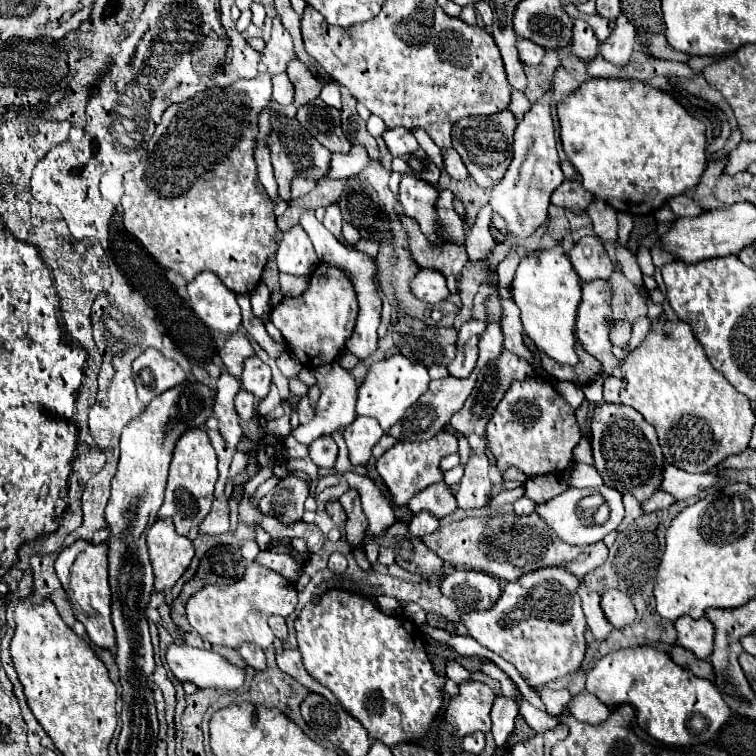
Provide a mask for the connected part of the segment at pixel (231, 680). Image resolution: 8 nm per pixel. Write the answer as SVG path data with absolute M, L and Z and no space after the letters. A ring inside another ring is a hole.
M172 644L166 652L166 662L178 682L192 682L198 688L240 690L246 672L230 664L212 650L202 650L186 644Z

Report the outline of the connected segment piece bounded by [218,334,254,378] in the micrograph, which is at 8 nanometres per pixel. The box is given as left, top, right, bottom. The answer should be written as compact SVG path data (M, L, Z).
M232 334L232 336L224 342L224 346L220 348L218 354L220 354L220 360L224 362L224 368L226 368L232 376L238 378L238 376L242 374L244 358L252 356L254 350L252 350L252 346L250 346L250 342L248 342L246 336L242 336L242 334Z

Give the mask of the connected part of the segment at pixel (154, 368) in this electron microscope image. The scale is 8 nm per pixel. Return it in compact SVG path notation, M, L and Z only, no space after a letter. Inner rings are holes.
M148 348L134 360L132 378L138 388L138 400L148 404L164 390L184 382L186 374L174 360L164 358L156 348Z

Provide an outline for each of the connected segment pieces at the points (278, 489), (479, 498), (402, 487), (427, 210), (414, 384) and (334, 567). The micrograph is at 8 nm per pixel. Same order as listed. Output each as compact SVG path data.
M284 478L280 480L262 500L260 510L266 516L276 516L284 524L292 524L302 520L304 500L308 496L308 484L300 478Z
M470 434L468 440L472 454L464 466L464 476L456 492L456 500L458 500L458 508L474 510L486 504L492 490L492 482L488 478L486 442L476 434Z
M442 430L428 442L398 442L388 452L384 452L376 462L376 470L382 476L384 484L388 486L394 506L404 508L404 506L408 506L410 498L416 496L416 492L424 490L436 482L444 482L444 472L440 468L440 460L456 450L458 450L456 434Z
M402 174L398 200L404 208L404 214L414 218L426 238L434 244L440 244L438 236L438 218L434 212L434 202L438 198L438 188L432 184L426 184L420 178L412 178L410 174Z
M402 354L376 362L376 364L372 364L372 368L368 370L366 378L362 380L362 384L358 388L356 412L362 416L376 418L380 422L380 426L388 432L390 426L394 426L404 416L404 412L428 390L428 382L430 382L428 368L404 358Z
M334 552L334 554L330 556L330 560L328 560L328 568L330 568L334 574L344 574L346 566L348 566L346 556L340 554L340 552Z

